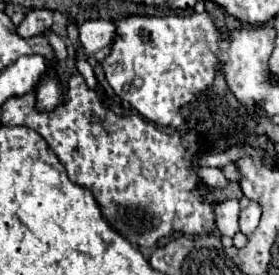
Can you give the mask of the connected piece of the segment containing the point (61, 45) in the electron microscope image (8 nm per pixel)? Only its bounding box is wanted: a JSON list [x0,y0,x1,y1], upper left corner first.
[43,29,68,60]

